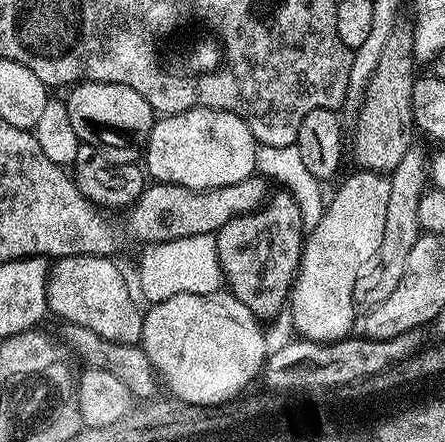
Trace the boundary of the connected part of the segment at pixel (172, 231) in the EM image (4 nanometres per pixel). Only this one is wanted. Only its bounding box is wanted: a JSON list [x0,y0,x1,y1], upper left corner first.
[128,174,269,244]

